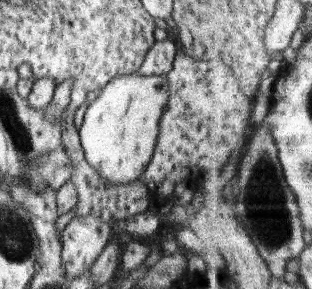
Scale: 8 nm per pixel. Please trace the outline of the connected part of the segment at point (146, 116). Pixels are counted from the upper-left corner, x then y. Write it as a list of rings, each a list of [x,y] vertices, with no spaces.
[[[137,73],[117,75],[97,91],[96,99],[87,107],[81,127],[79,139],[85,159],[99,175],[105,185],[125,186],[140,179],[151,161],[157,134],[159,120],[167,106],[168,81],[166,75],[139,75]]]

